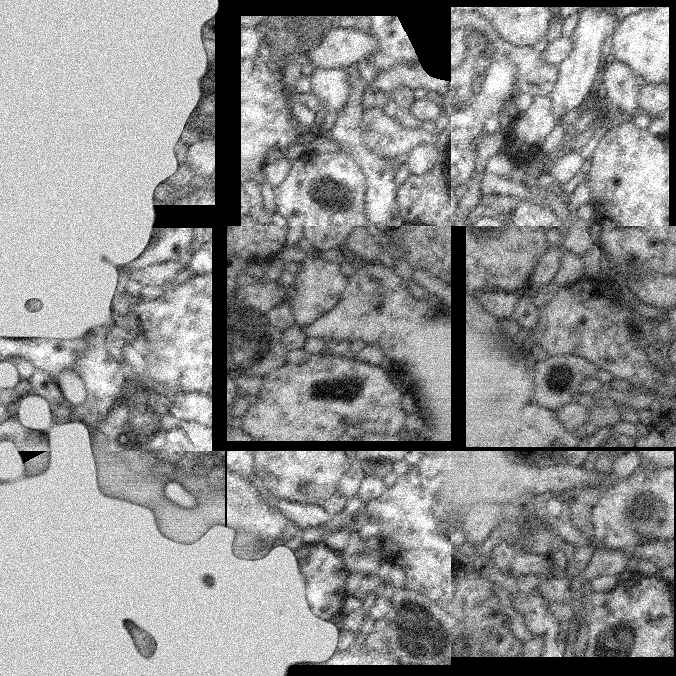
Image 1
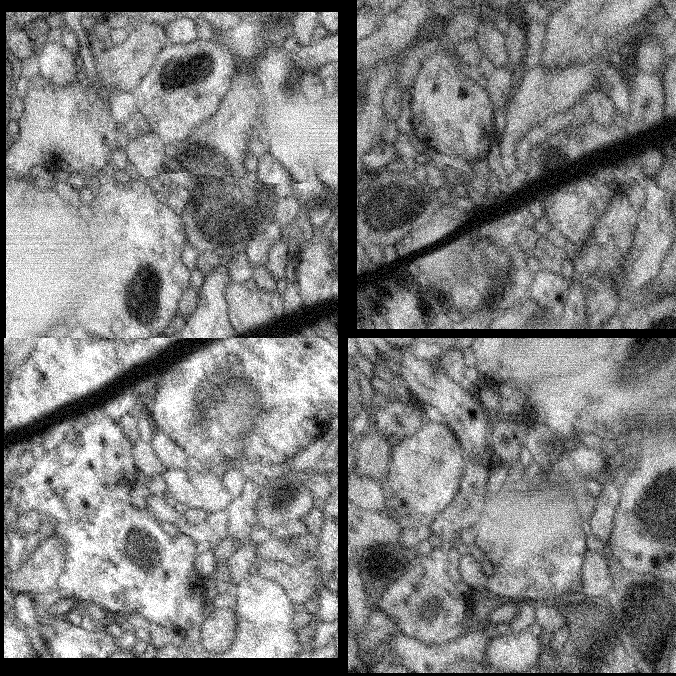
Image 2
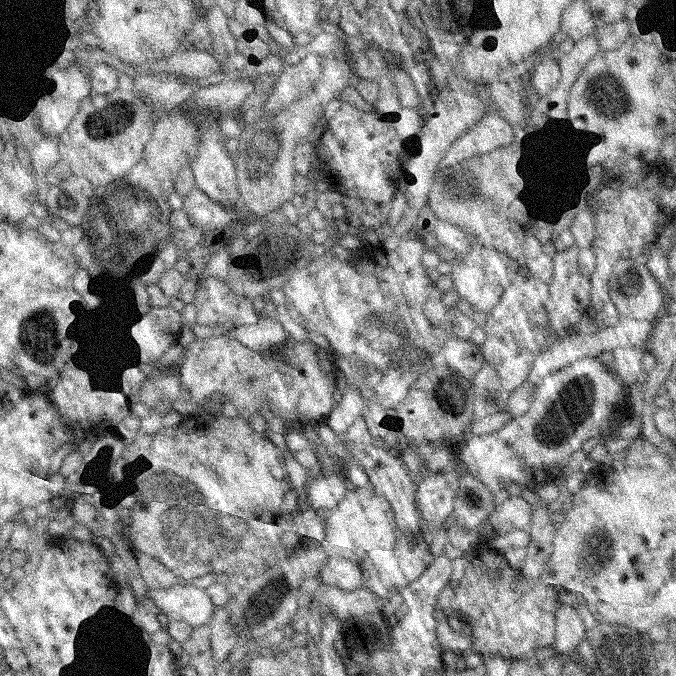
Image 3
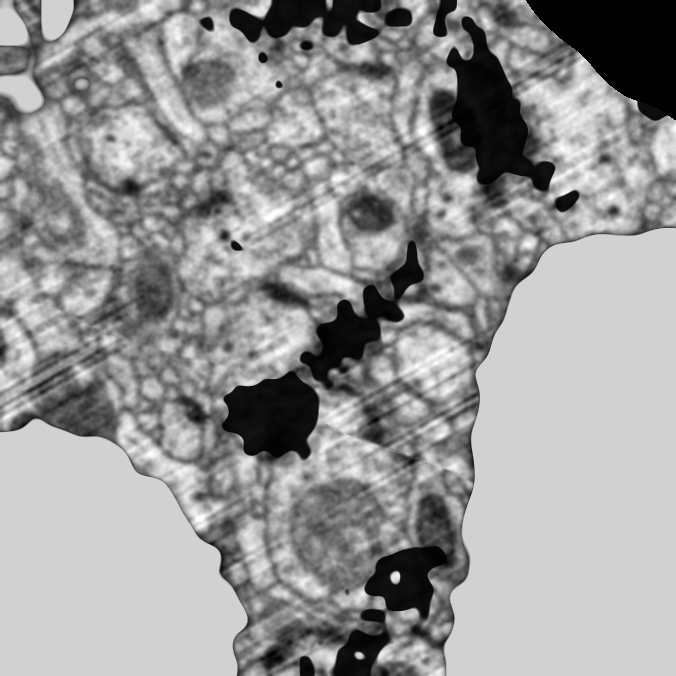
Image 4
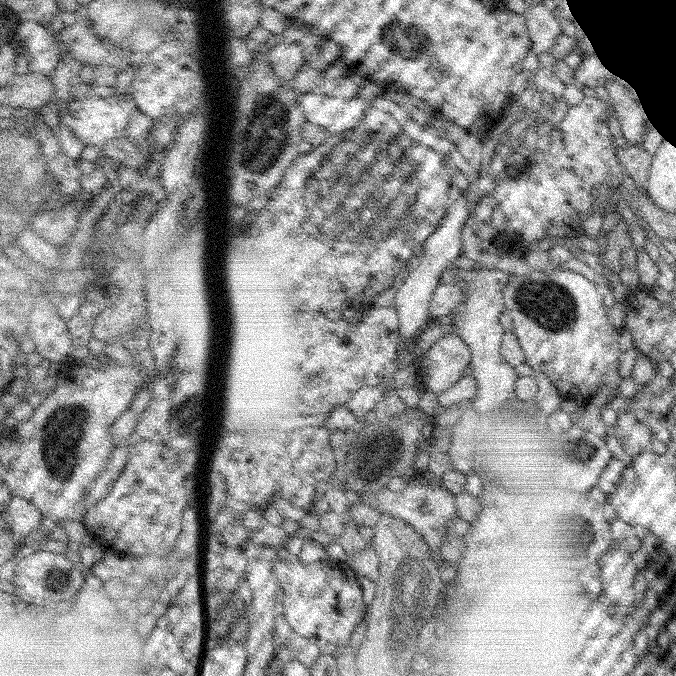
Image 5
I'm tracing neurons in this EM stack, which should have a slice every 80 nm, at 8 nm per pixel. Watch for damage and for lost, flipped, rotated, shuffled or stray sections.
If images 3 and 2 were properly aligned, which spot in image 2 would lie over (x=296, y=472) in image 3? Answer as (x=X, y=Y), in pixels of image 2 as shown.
(x=367, y=397)

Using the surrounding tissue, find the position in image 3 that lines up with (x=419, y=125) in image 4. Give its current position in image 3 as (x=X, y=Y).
(x=548, y=379)

